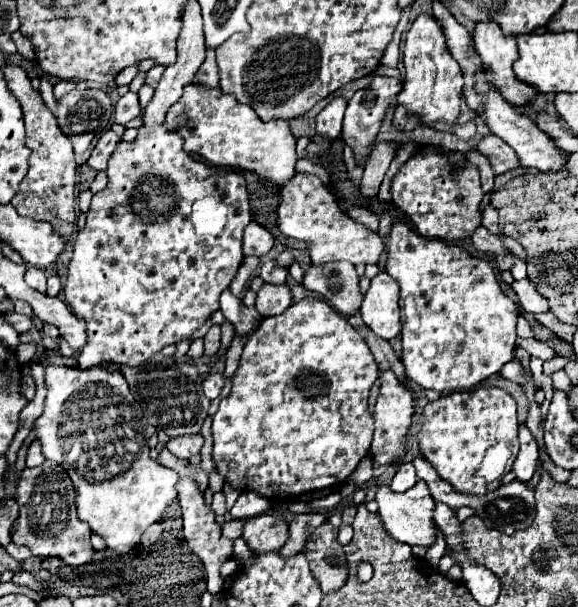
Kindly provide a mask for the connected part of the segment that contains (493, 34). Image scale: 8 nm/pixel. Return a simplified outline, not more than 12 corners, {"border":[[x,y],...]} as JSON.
{"border":[[479,23],[473,45],[501,97],[531,105],[537,89],[513,73],[515,37]]}

